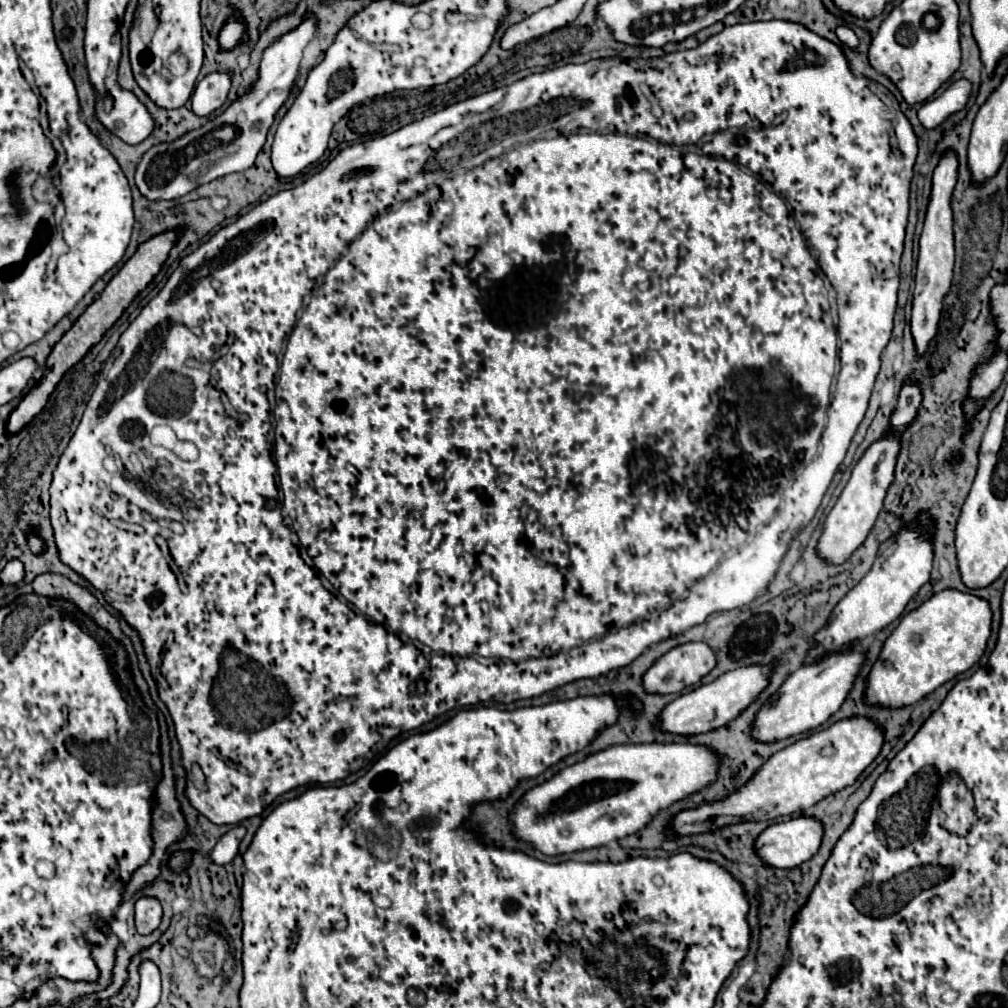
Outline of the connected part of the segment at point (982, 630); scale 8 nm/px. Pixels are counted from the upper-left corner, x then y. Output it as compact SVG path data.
M942 590L942 592L934 594L922 606L908 612L900 620L900 624L894 628L894 632L886 638L886 642L880 650L880 658L890 660L892 668L888 668L888 670L882 668L882 660L878 660L872 666L868 680L866 680L864 702L870 706L880 706L880 708L902 708L902 706L916 704L918 700L922 700L924 696L934 692L938 686L942 686L944 682L952 680L954 676L966 672L980 660L980 656L986 650L986 642L990 638L990 624L992 624L992 612L990 612L990 606L986 600L972 596L972 594L958 592L958 590Z

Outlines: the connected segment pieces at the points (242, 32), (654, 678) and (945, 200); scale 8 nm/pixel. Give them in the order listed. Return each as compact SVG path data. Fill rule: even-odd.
M234 14L230 16L220 34L218 34L218 46L222 52L230 52L232 48L240 46L240 44L246 44L248 42L248 24L244 20L244 16L240 14Z
M688 642L658 658L642 676L646 694L678 694L694 686L716 666L716 656L704 642Z
M946 150L938 166L932 174L932 190L930 202L926 210L924 230L920 236L920 252L918 252L918 272L916 272L916 288L914 288L914 306L912 306L912 336L916 342L916 350L922 354L928 348L928 342L938 332L938 322L942 316L942 300L948 294L952 284L952 268L954 268L954 234L952 234L952 208L950 198L958 180L958 154L954 150Z

